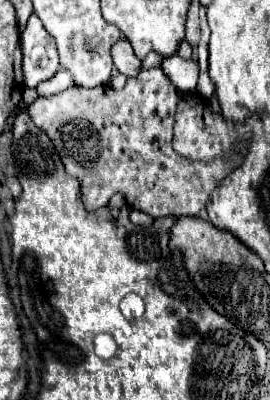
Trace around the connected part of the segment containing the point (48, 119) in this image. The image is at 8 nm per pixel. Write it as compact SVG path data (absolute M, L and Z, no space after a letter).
M150 52L142 61L141 69L137 78L129 78L123 90L113 90L109 86L99 86L99 88L81 88L81 86L71 86L55 96L47 98L37 98L29 106L29 114L33 122L47 132L47 136L53 140L57 154L61 156L61 162L65 164L65 172L69 176L77 178L81 184L81 198L83 204L89 212L95 208L107 206L109 198L115 192L121 192L133 210L141 210L153 218L163 218L163 216L177 216L177 214L193 214L197 216L217 186L217 182L227 176L239 162L241 154L235 154L233 158L223 158L215 160L213 164L189 164L185 158L181 158L173 146L173 124L175 124L175 108L179 94L173 88L173 84L167 80L163 70L159 70L163 58L155 52Z

